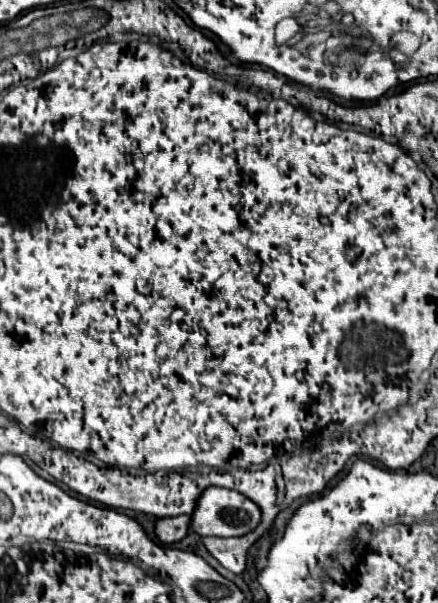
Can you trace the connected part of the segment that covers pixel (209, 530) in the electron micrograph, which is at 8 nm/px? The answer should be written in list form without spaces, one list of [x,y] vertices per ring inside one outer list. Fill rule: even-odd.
[[[209,487],[203,491],[191,519],[191,529],[201,537],[243,537],[261,523],[261,509],[243,493],[223,487]]]

